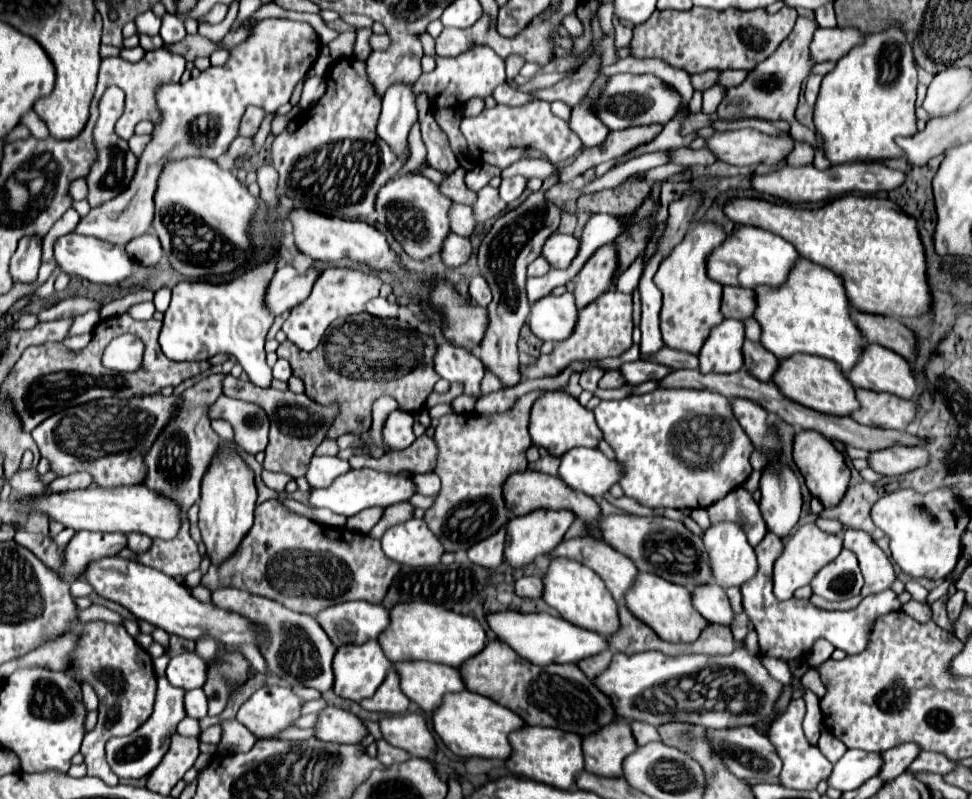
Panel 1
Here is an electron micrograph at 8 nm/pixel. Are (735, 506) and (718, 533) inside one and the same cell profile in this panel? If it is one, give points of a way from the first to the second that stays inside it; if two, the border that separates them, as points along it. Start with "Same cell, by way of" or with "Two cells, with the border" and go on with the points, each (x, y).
Two cells, with the border (712, 524), (723, 523), (728, 521), (739, 524), (739, 526), (744, 530), (744, 533), (746, 533), (746, 537), (749, 541), (749, 544), (754, 549)

